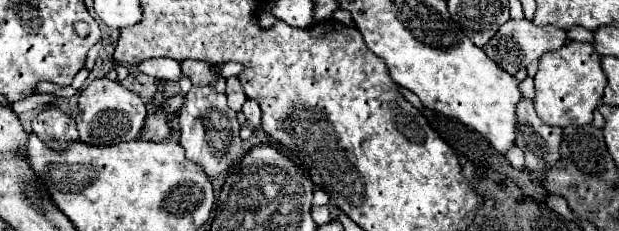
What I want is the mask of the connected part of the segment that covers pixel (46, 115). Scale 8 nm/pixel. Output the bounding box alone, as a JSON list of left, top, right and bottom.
[33,103,77,145]

